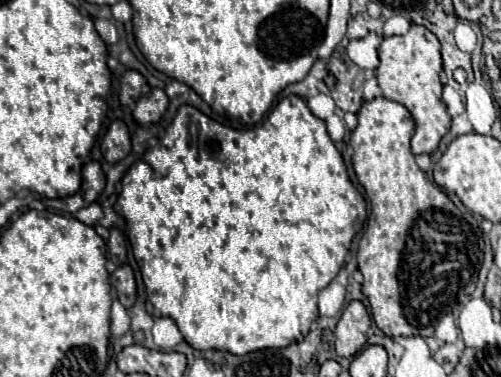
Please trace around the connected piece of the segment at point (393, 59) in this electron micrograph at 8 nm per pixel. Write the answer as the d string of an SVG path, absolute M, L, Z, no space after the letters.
M411 25L405 35L383 37L379 45L379 67L375 77L383 91L383 97L397 101L409 109L415 119L415 135L411 139L411 149L415 155L431 153L437 149L441 137L451 127L451 117L445 111L445 103L441 101L441 53L439 53L437 37L423 25Z

